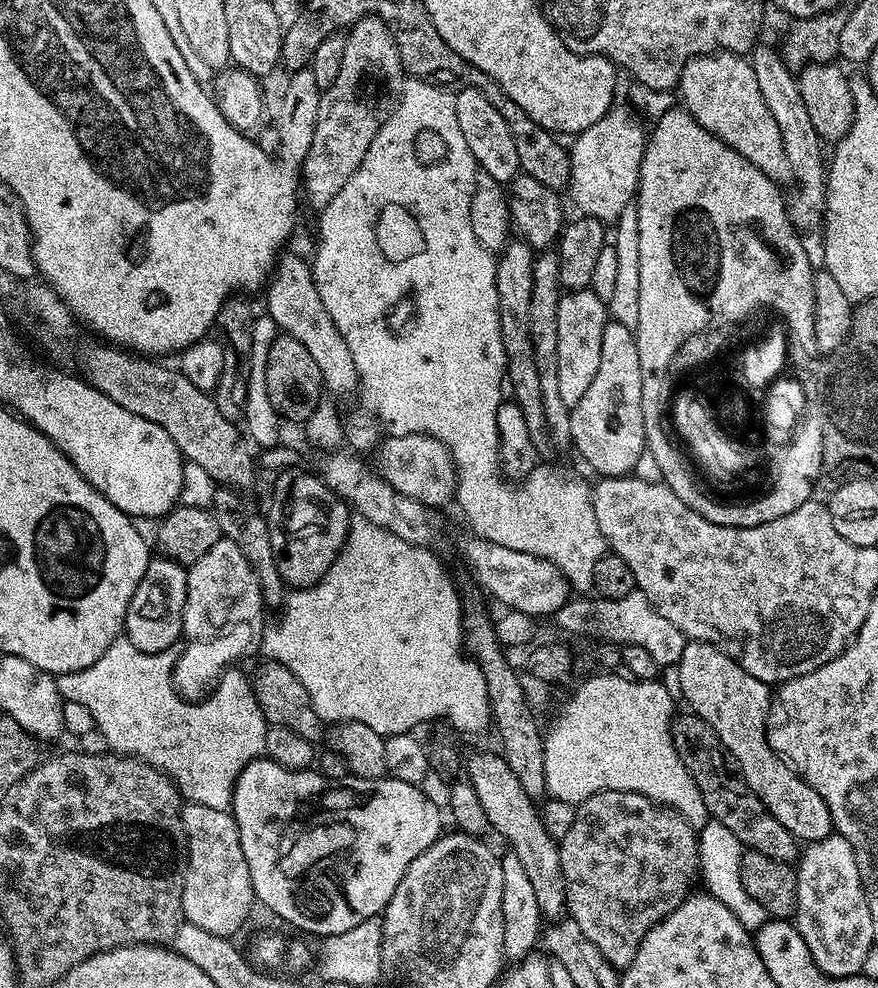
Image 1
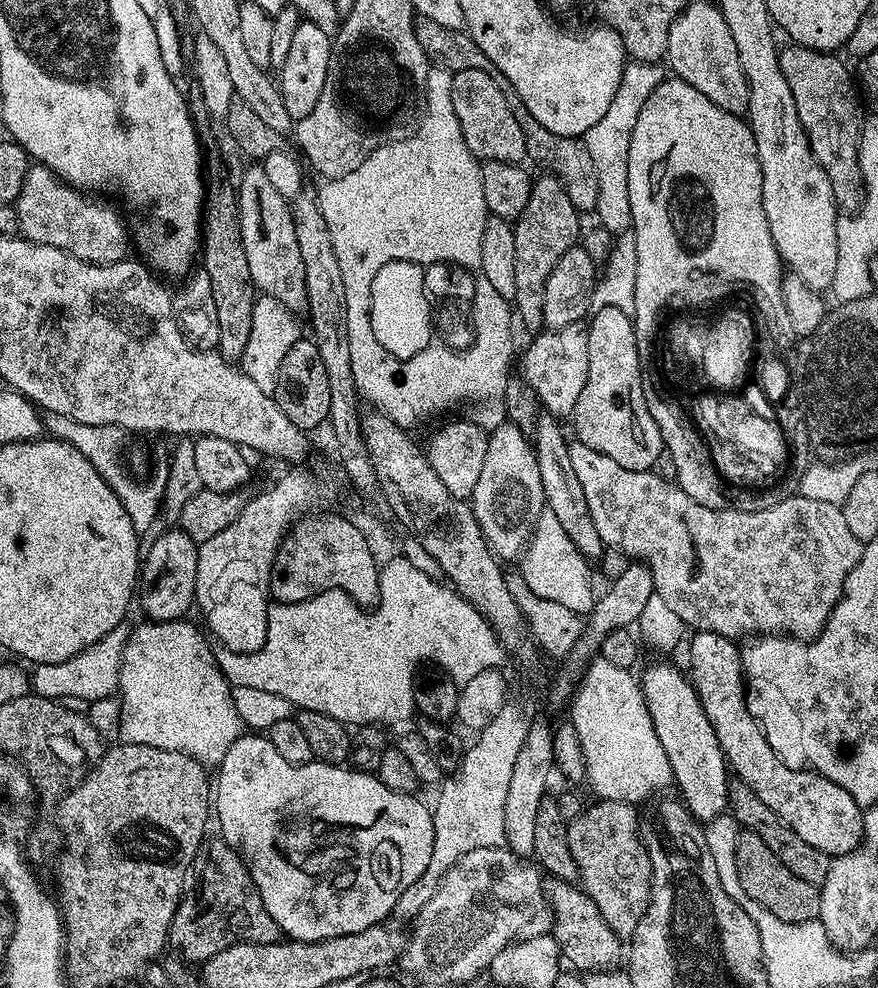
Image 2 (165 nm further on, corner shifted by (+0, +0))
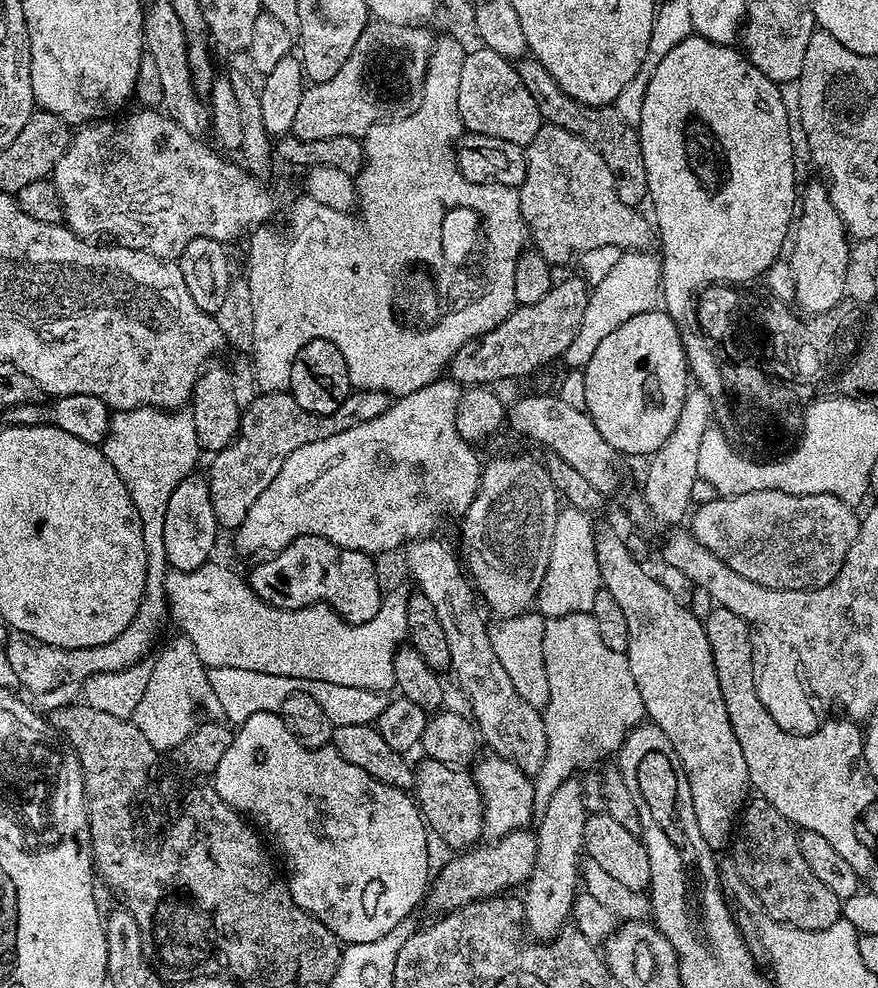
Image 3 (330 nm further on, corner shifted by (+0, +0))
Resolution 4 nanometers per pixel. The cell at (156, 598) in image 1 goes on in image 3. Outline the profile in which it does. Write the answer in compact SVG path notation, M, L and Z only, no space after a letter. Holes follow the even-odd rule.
M203 475L187 476L178 486L174 486L174 494L170 494L170 503L166 506L166 558L175 571L189 572L198 566L209 563L213 559L212 551L216 548L216 532L218 525L214 506L210 502L210 490L207 479Z

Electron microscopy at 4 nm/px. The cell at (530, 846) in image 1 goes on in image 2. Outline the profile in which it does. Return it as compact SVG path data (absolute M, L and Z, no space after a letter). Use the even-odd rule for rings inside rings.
M548 878L544 880L544 891L548 897L548 903L552 907L552 930L551 935L556 938L556 945L560 948L560 955L565 961L577 964L583 970L608 970L622 960L622 948L620 952L621 937L616 936L606 926L602 914L598 914L598 906L586 895L583 888L576 884L567 884L565 880Z

